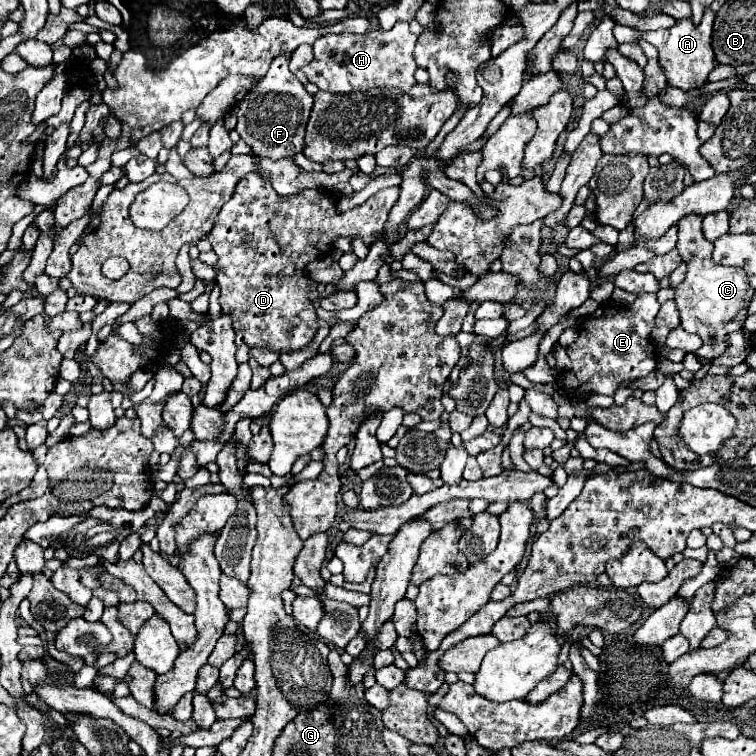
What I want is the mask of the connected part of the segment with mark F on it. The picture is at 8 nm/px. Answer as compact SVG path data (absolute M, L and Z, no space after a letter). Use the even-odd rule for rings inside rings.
M280 54L272 60L268 74L234 106L238 116L236 132L252 148L254 156L280 160L292 158L306 148L304 134L312 110L312 96L304 90L302 82L288 70L292 54Z

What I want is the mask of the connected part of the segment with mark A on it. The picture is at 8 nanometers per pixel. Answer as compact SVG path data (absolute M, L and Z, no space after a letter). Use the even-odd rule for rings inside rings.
M706 8L700 24L694 24L692 18L682 18L672 28L643 33L636 29L616 24L613 33L618 44L638 43L639 40L646 40L652 46L656 46L658 52L660 52L660 68L664 70L668 84L676 86L680 90L694 90L694 88L700 88L706 82L708 74L716 66L714 50L710 46L714 18L716 18L716 14L710 8Z

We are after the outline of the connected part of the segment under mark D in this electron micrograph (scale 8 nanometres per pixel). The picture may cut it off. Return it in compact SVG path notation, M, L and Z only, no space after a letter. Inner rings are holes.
M258 170L246 174L238 186L234 188L232 198L222 206L214 220L212 232L206 236L212 244L212 250L218 256L218 262L212 266L216 270L216 282L220 286L220 306L222 314L230 314L236 330L236 346L262 346L274 352L280 350L300 350L314 338L314 322L316 322L316 310L310 308L308 294L316 288L316 282L308 276L304 276L304 268L330 252L332 242L340 236L348 238L362 238L366 246L374 242L374 234L384 230L384 222L388 218L390 206L398 200L400 188L384 188L376 192L372 198L368 198L362 206L356 206L350 212L338 214L336 202L338 198L324 190L304 190L296 196L280 196L272 188L270 180L266 180Z

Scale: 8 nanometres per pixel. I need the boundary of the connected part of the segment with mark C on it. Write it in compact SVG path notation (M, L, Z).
M688 214L678 222L678 252L688 264L688 284L684 282L676 288L676 308L680 312L680 326L686 332L698 334L704 342L726 342L728 334L744 328L744 320L748 316L748 304L754 296L754 290L748 282L748 276L742 268L720 266L712 262L712 242L708 242L702 234L702 216Z

